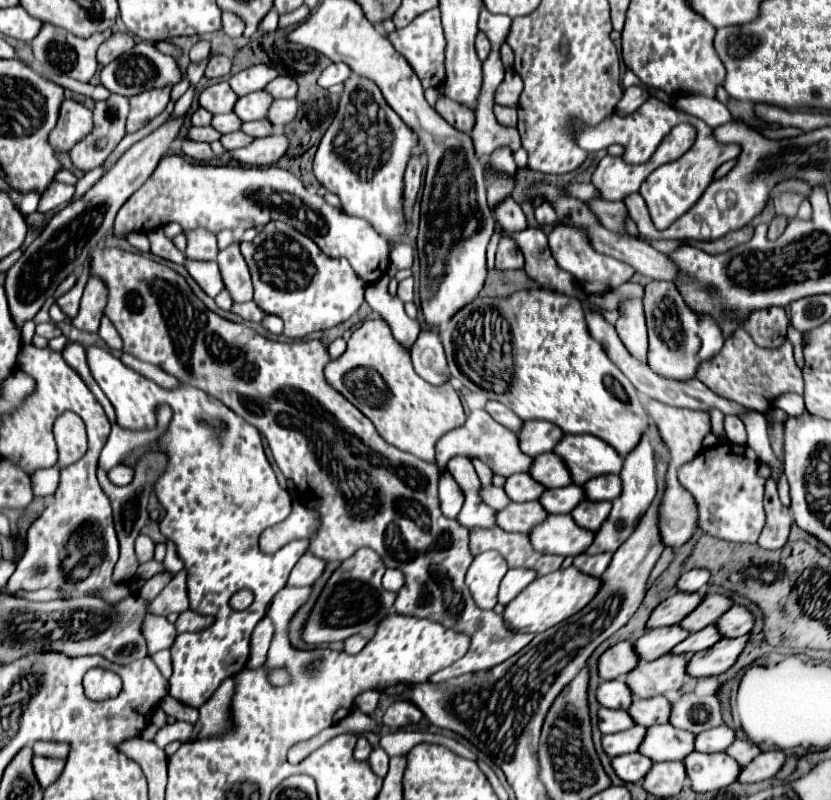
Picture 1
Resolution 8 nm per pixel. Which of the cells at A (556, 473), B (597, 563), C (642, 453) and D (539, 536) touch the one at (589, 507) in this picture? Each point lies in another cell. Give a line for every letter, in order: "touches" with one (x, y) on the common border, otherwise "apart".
A: apart
B: apart
C: touches (606, 517)
D: touches (580, 525)

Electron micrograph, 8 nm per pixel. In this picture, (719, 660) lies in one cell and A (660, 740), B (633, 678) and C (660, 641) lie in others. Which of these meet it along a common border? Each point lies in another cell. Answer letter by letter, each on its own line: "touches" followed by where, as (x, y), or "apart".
A: apart
B: touches (687, 665)
C: apart

